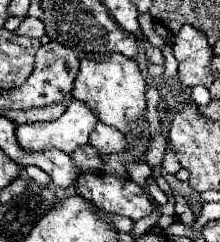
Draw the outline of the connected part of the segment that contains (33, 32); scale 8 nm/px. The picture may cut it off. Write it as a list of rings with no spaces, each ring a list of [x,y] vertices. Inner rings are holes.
[[[26,17],[22,19],[20,27],[16,29],[18,35],[28,35],[28,37],[42,37],[44,35],[44,25],[40,19],[34,19],[34,17]]]

